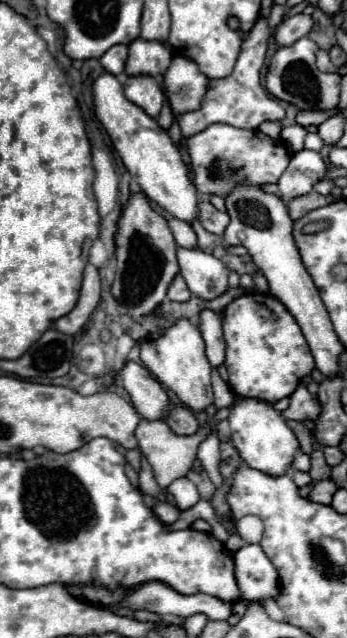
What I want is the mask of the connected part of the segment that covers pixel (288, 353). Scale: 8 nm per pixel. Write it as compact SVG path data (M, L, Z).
M243 294L223 310L223 336L227 344L225 368L235 394L275 404L291 396L301 378L315 368L314 358L291 312L273 294Z

